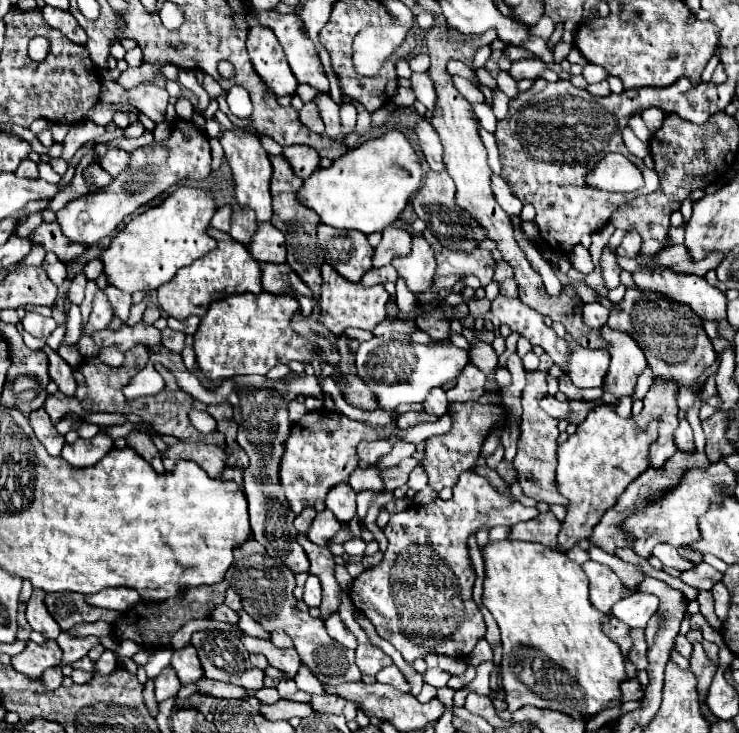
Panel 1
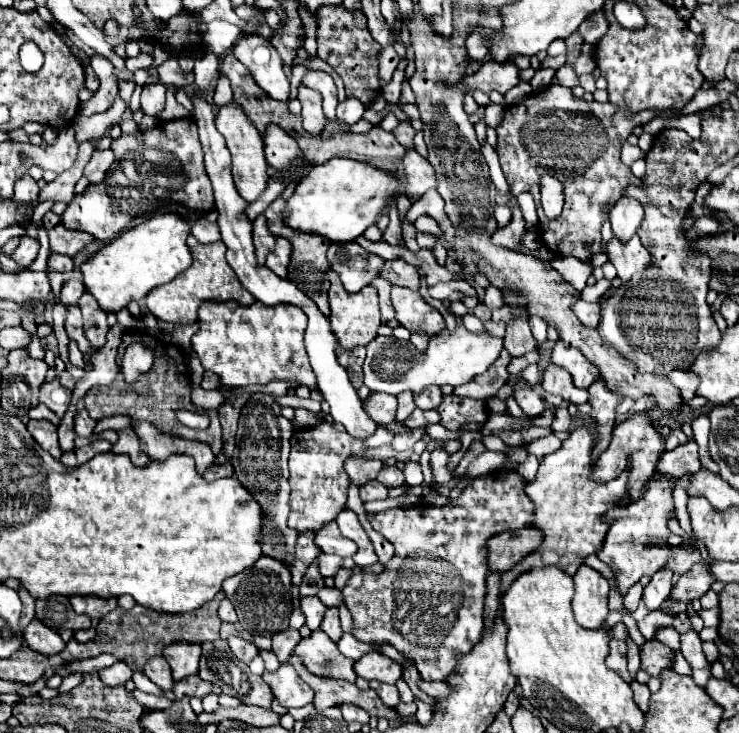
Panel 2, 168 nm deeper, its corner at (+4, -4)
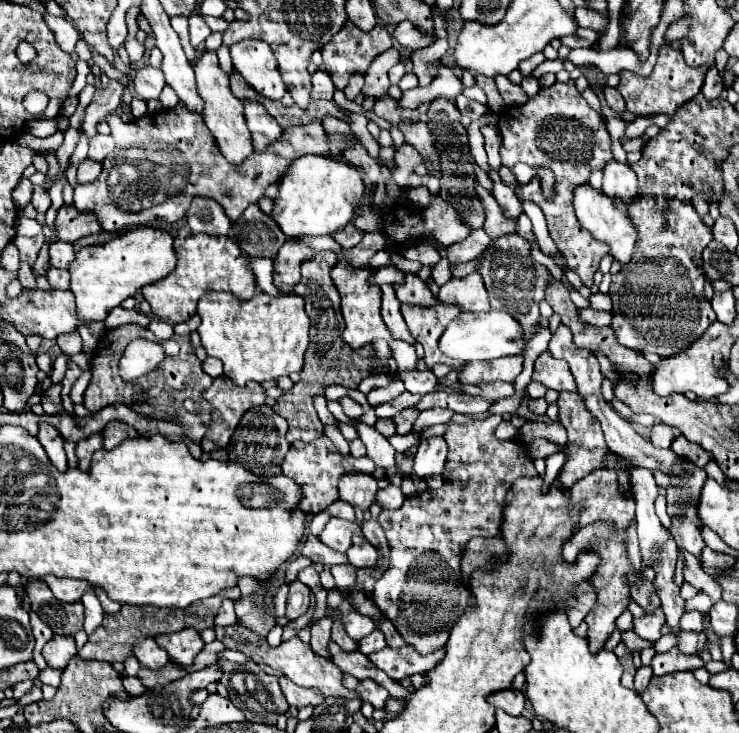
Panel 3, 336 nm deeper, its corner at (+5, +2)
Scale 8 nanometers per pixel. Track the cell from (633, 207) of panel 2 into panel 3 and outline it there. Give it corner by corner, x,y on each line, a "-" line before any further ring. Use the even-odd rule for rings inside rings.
610,161
604,169
604,193
618,203
624,203
626,207
632,205
638,199
638,179
636,173
630,169
628,163

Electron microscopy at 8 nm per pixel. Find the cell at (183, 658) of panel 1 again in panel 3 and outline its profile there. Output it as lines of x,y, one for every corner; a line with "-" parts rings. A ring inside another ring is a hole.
182,629
168,635
158,635
156,643
168,653
170,661
190,667
194,657
204,649
204,641
196,629

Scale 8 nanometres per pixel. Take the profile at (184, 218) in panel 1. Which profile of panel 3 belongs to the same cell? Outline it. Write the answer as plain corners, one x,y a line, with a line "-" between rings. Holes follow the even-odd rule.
134,227
128,229
126,233
118,235
116,239
104,243
104,245
90,245
84,247
76,253
76,259
70,265
70,291
76,297
76,307
78,307
78,317
86,321
104,321
110,309
118,307
124,299
132,297
136,291
140,291
144,285
150,285
154,281
164,279
168,273
174,271
176,267
176,253
174,253
174,237
168,231
154,229
154,227

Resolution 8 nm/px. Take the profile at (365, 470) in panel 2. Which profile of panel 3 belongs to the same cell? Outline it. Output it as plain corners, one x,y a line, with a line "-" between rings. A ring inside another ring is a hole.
344,473
340,477
338,489
342,501
360,509
368,509
374,501
374,493
378,491
378,485
372,473

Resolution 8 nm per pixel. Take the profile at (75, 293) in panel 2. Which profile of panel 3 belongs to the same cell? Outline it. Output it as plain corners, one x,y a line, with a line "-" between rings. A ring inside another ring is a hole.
52,267
52,269
48,271
46,279
50,281
50,285
52,285
54,289
68,289
68,287
70,287
70,273
64,271
64,269

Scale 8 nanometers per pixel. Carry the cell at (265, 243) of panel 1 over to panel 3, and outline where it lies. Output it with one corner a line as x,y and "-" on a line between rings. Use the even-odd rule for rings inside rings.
286,241
274,261
274,285
284,293
292,293
298,277
300,277
300,263
312,257
314,251
304,241

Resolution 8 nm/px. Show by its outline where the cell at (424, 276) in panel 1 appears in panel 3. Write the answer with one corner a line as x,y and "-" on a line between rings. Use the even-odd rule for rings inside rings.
402,305
402,317
412,333
412,337
424,347
424,361
432,369
436,363
452,365
452,369
460,369
462,361
452,361
442,357
438,349
438,339
444,333
446,325
460,315
460,309
454,305
432,305
430,309
418,309
410,305

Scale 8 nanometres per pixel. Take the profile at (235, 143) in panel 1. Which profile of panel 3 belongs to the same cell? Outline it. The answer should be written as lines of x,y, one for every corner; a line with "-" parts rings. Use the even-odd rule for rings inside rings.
204,51
198,57
198,61
194,65
194,71
196,71
196,83
198,83
200,97
204,99
206,127
212,131
214,139
218,141
218,149
226,157
226,161
230,161
232,165
240,165
244,159
248,159
254,153
250,129
248,129
246,117
242,113
242,101
238,101
232,95
230,85
228,85
228,75
224,71
220,71
220,67
218,67
216,51

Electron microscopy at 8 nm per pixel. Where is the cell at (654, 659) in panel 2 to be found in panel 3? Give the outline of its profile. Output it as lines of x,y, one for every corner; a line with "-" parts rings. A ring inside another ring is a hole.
672,647
668,653
656,653
652,659
654,675
666,675
674,671
692,671
698,667
704,667
704,661
698,655
684,655
676,647

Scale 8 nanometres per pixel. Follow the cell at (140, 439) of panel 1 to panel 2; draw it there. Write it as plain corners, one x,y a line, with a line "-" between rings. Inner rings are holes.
127,427
127,429
117,431
117,435
119,435
119,439
117,439
117,443
113,445
111,451
113,453
125,453
125,455
129,455
133,465
143,467
143,463
147,463
149,457
141,451
141,445
139,445
139,439
137,439
135,431
131,427

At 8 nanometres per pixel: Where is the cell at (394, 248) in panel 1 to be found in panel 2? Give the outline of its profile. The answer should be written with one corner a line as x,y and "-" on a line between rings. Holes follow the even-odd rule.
395,259
395,261
387,261
383,267
383,279
387,279
391,285
401,285
407,287
411,291
419,289
419,273
417,267
405,263
403,259

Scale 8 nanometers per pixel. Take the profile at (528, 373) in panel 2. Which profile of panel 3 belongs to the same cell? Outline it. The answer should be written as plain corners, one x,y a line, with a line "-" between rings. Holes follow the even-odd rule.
434,407
434,409
426,409
426,411
420,411
416,423
414,423
414,429
416,431
422,431
422,429
428,429
432,425
438,425
438,423
448,423
448,413
450,417
454,415
454,411
450,409
440,409
440,407

